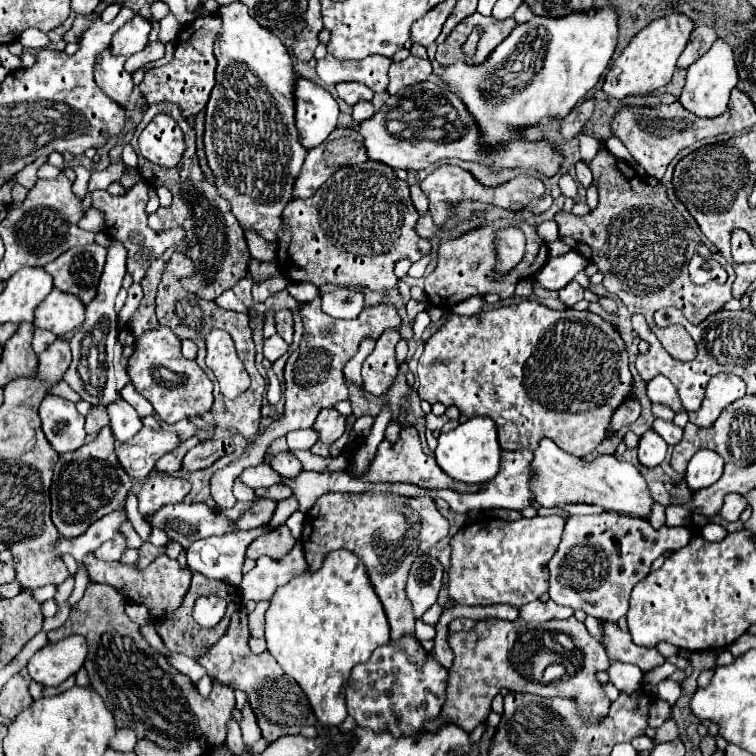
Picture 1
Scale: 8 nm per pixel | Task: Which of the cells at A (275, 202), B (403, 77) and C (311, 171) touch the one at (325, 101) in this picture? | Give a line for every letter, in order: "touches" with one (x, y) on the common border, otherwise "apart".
A: touches (295, 116)
B: apart
C: touches (324, 140)

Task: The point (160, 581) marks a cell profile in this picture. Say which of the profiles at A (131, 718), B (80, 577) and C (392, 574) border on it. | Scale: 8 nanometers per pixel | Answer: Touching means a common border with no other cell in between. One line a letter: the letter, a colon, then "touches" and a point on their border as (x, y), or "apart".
A: touches (113, 588)
B: touches (88, 573)
C: apart

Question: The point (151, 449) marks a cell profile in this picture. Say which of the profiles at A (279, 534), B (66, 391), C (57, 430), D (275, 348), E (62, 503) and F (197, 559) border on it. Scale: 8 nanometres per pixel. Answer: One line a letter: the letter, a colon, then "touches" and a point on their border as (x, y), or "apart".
A: apart
B: apart
C: apart
D: apart
E: touches (121, 465)
F: apart

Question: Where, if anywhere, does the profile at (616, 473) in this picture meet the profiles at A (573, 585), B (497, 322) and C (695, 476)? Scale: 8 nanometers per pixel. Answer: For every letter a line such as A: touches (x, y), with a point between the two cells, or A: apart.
A: touches (627, 514)
B: touches (558, 447)
C: apart

